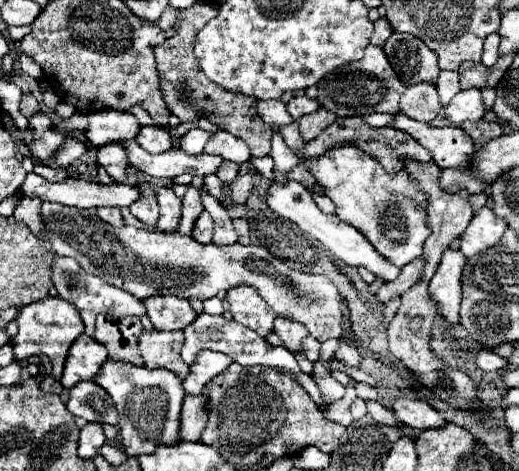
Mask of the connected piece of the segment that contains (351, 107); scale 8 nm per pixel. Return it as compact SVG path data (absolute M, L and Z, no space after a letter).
M369 45L365 49L363 59L353 61L345 67L339 67L333 73L329 73L327 77L323 77L323 81L319 81L317 87L319 87L317 101L339 117L371 115L371 113L397 113L399 97L407 89L407 85L391 69L389 59L385 57L383 49L375 47L375 45Z

